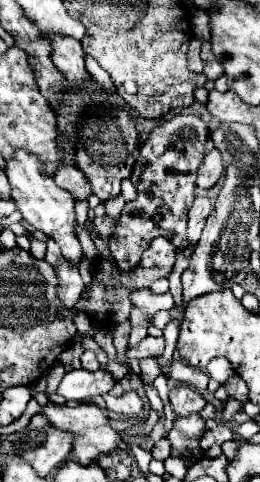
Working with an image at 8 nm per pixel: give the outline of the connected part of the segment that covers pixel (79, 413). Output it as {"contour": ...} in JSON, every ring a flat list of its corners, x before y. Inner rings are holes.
{"contour":[[47,403,41,409,41,413,49,419,49,423,53,427,69,431,69,433,75,435,73,455,77,457,77,461,81,465,97,461,99,455,103,455,103,453,107,455,107,453,111,453,119,447,121,433,111,427,111,419,107,415,103,415,103,411,97,405,53,405,53,403]]}

